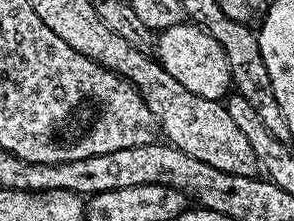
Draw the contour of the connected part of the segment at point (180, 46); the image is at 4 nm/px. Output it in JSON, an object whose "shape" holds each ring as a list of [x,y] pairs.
{"shape":[[[183,23],[161,30],[156,37],[156,60],[165,67],[168,75],[172,75],[172,79],[184,83],[184,87],[195,95],[204,95],[204,99],[222,101],[231,92],[228,55],[224,47],[198,25]]]}

